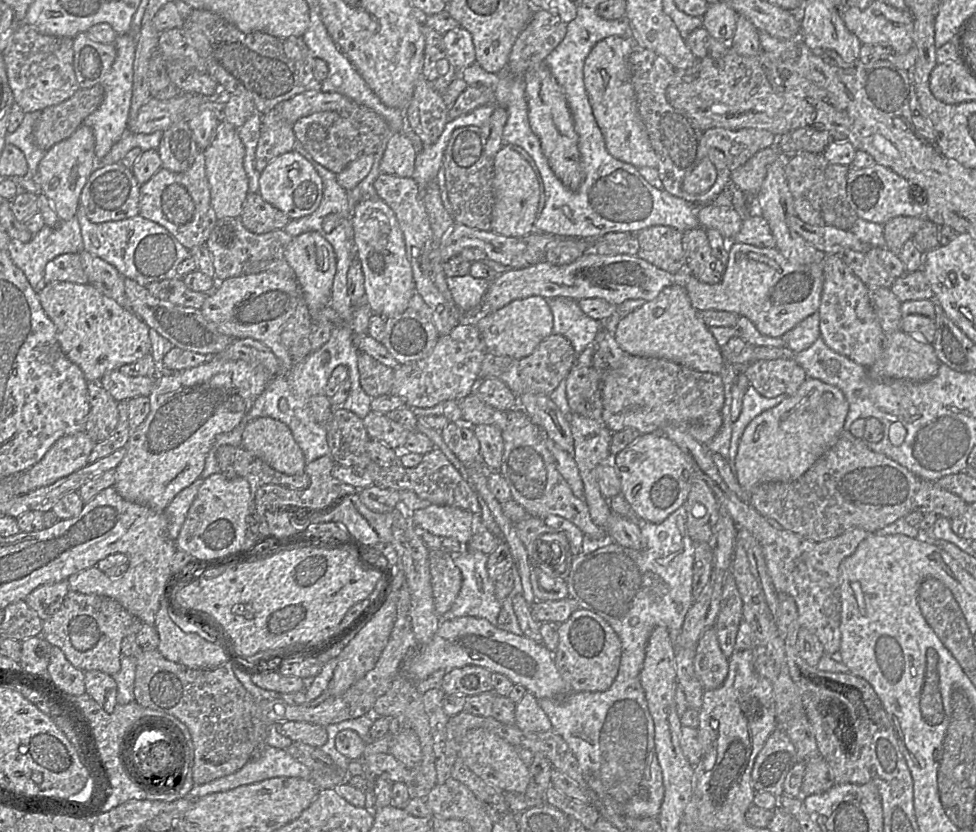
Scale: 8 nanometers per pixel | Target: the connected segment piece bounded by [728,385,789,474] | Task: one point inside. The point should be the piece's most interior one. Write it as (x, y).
(754, 403)

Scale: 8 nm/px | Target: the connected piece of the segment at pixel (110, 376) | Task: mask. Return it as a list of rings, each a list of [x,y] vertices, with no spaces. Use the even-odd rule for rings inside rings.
[[[118,370],[104,375],[98,382],[117,401],[128,401],[139,396],[149,396],[152,392],[156,376],[131,377]]]

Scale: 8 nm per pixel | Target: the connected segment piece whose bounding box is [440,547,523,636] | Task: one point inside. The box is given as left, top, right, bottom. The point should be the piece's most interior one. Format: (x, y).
(476, 598)

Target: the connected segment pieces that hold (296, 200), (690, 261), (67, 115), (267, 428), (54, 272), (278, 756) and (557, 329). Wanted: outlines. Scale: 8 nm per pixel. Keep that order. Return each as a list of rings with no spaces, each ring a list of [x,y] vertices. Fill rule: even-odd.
[[[292,150],[272,160],[261,172],[259,194],[290,219],[298,219],[313,213],[323,198],[323,182],[312,164]]]
[[[699,226],[683,233],[685,269],[701,282],[716,284],[721,281],[725,266],[713,254],[706,230]]]
[[[95,85],[78,89],[65,101],[41,111],[33,126],[33,141],[42,150],[70,137],[103,102],[104,88]]]
[[[261,417],[249,422],[243,430],[241,447],[283,474],[305,472],[304,454],[291,430],[273,418]]]
[[[79,253],[61,254],[46,264],[43,283],[51,282],[88,284]]]
[[[265,743],[262,753],[251,758],[241,769],[211,782],[195,785],[185,798],[199,799],[211,793],[225,792],[275,777],[309,779],[310,774],[311,770],[294,759],[287,749]]]
[[[554,297],[547,300],[553,314],[553,333],[567,338],[577,357],[596,340],[601,323],[582,312],[576,300]]]

